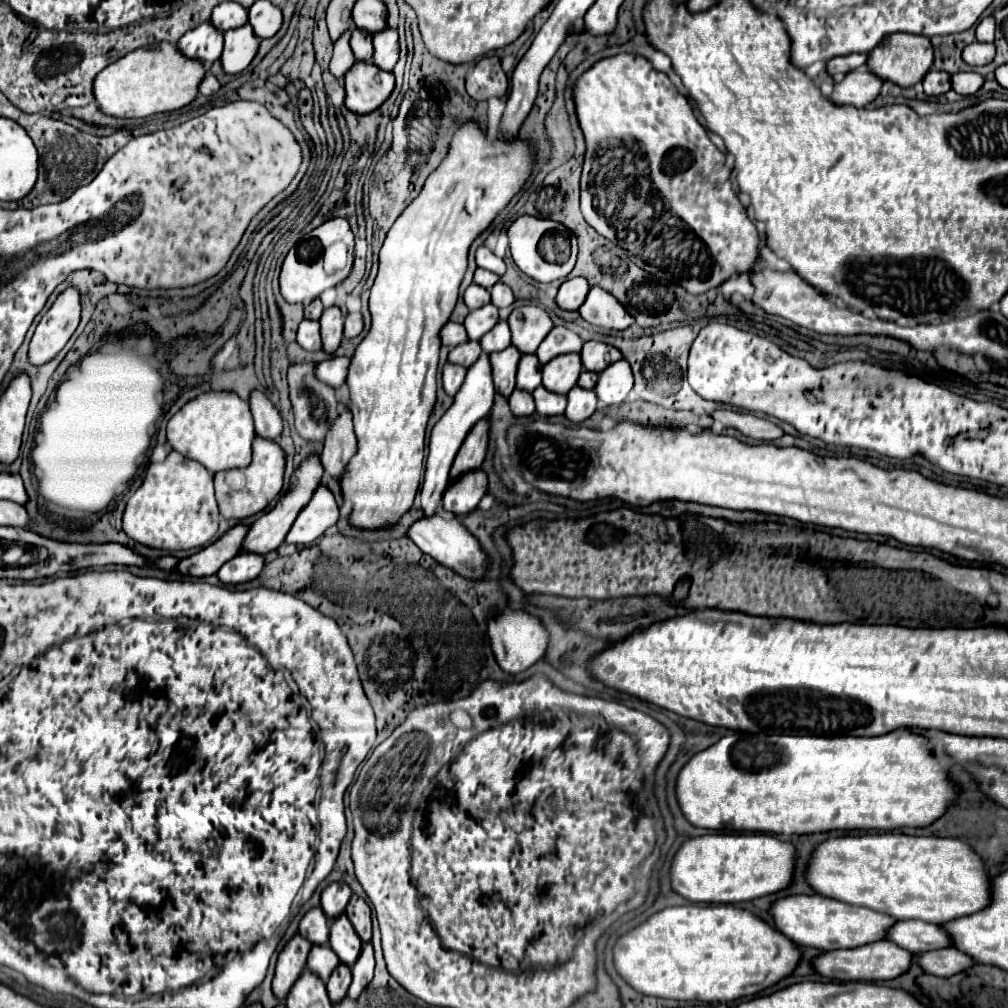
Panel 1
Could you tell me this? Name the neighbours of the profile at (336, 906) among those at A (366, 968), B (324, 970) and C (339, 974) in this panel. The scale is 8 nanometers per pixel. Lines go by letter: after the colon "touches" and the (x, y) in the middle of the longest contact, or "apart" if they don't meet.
A: apart
B: apart
C: apart

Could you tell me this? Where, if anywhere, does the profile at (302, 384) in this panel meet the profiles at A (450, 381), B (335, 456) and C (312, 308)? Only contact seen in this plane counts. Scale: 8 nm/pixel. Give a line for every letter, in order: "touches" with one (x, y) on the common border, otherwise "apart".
A: apart
B: touches (330, 424)
C: apart

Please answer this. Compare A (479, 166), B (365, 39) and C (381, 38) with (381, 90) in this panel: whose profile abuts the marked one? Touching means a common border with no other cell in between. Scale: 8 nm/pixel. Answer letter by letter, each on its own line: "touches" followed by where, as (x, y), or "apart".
A: apart
B: touches (364, 60)
C: touches (380, 68)

